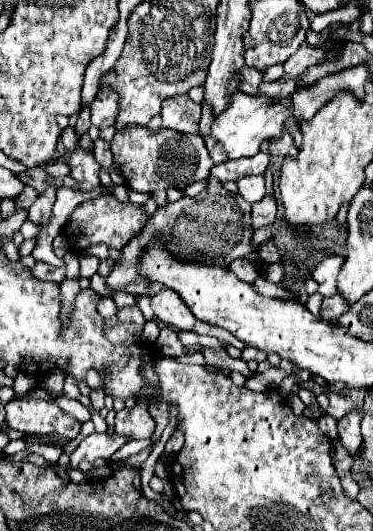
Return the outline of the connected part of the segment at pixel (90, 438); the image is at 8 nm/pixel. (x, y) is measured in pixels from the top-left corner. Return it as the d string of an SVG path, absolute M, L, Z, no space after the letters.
M91 433L73 451L73 455L71 455L71 469L77 469L77 465L79 465L81 459L103 458L110 460L112 455L120 450L125 443L127 443L125 437L107 435L107 433Z

